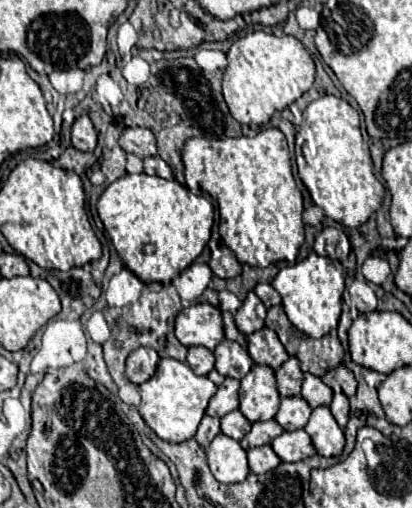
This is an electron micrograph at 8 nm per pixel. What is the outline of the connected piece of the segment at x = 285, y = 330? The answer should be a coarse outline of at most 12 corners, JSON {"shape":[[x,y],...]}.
{"shape":[[283,306],[267,310],[267,324],[303,372],[323,376],[343,360],[337,334],[307,338]]}

